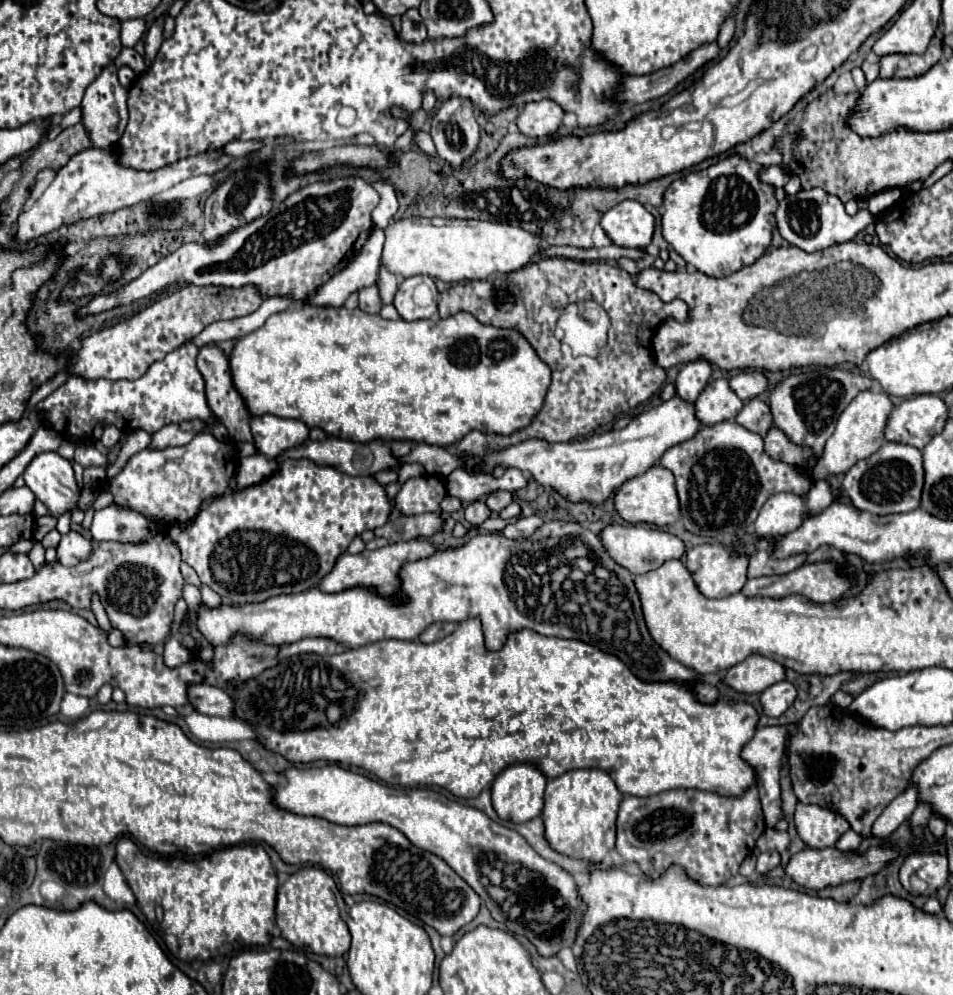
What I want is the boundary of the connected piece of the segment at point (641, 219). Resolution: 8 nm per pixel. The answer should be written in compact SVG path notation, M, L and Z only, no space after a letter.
M624 200L602 216L600 226L616 246L646 248L654 234L654 216L640 202Z

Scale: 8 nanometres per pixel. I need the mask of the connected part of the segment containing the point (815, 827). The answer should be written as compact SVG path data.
M804 802L796 804L794 822L798 836L810 848L830 848L846 830L850 830L850 824L844 816Z

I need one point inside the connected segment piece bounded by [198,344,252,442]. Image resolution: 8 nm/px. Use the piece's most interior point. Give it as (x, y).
(227, 405)

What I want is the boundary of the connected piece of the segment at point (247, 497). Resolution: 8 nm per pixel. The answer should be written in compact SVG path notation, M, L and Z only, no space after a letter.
M286 458L280 464L280 470L274 472L268 482L260 482L256 486L248 486L248 488L242 488L238 492L224 494L222 498L212 500L204 510L200 510L200 514L188 526L172 526L168 530L168 536L176 544L180 542L182 560L188 566L192 566L196 570L196 574L200 576L202 584L206 584L214 592L218 592L222 596L222 600L236 602L236 604L264 602L264 598L272 598L276 594L298 594L298 592L304 592L304 590L318 588L320 580L332 572L332 566L336 564L336 558L340 558L340 554L344 554L348 550L350 542L368 528L374 530L378 526L384 526L390 520L390 512L392 512L392 502L390 502L390 498L386 494L386 488L374 476L348 476L348 474L340 474L340 470L336 470L334 466L316 466L314 462L308 462L308 458L302 458L302 460Z

